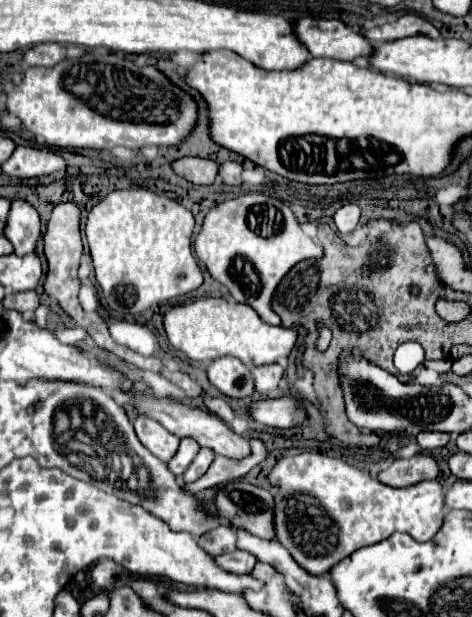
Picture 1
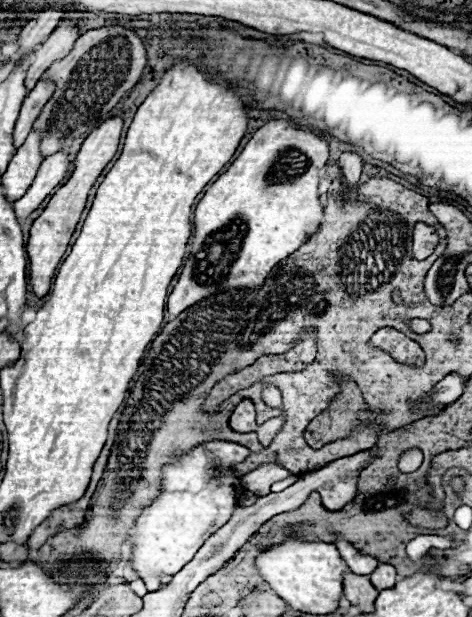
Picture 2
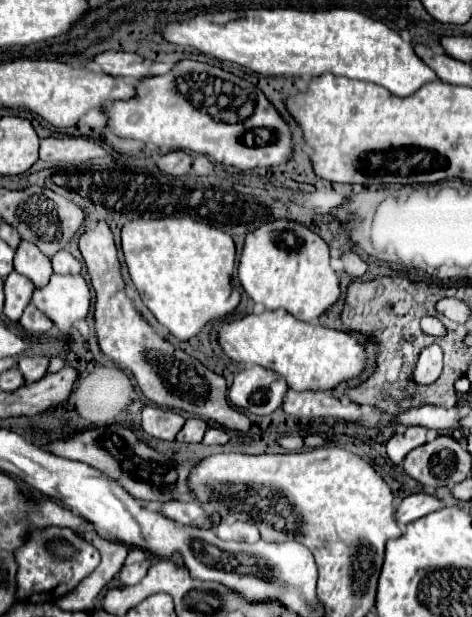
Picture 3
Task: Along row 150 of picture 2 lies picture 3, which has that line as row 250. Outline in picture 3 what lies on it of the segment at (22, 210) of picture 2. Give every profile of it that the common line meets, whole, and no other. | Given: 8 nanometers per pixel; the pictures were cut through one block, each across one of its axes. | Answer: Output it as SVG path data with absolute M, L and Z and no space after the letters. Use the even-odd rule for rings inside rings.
M68 250L56 252L50 260L52 260L52 268L56 274L78 274L80 272L80 262Z

